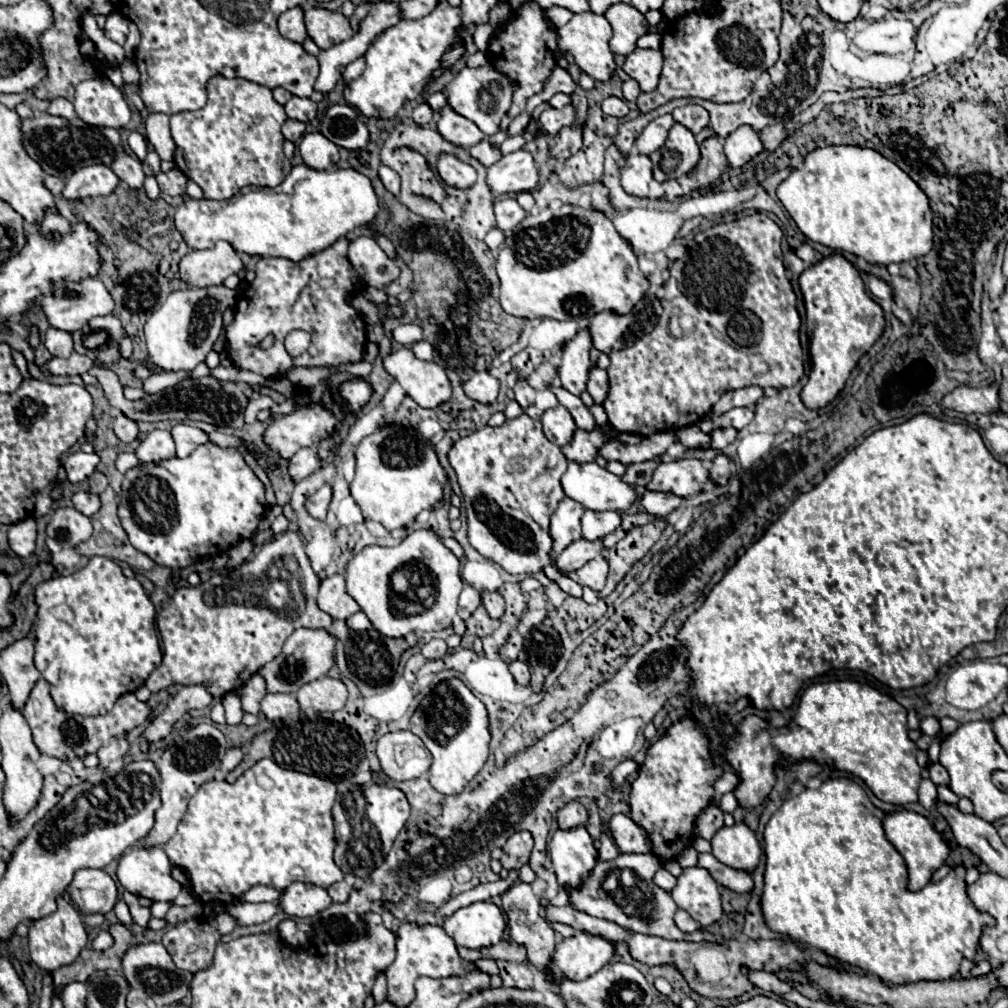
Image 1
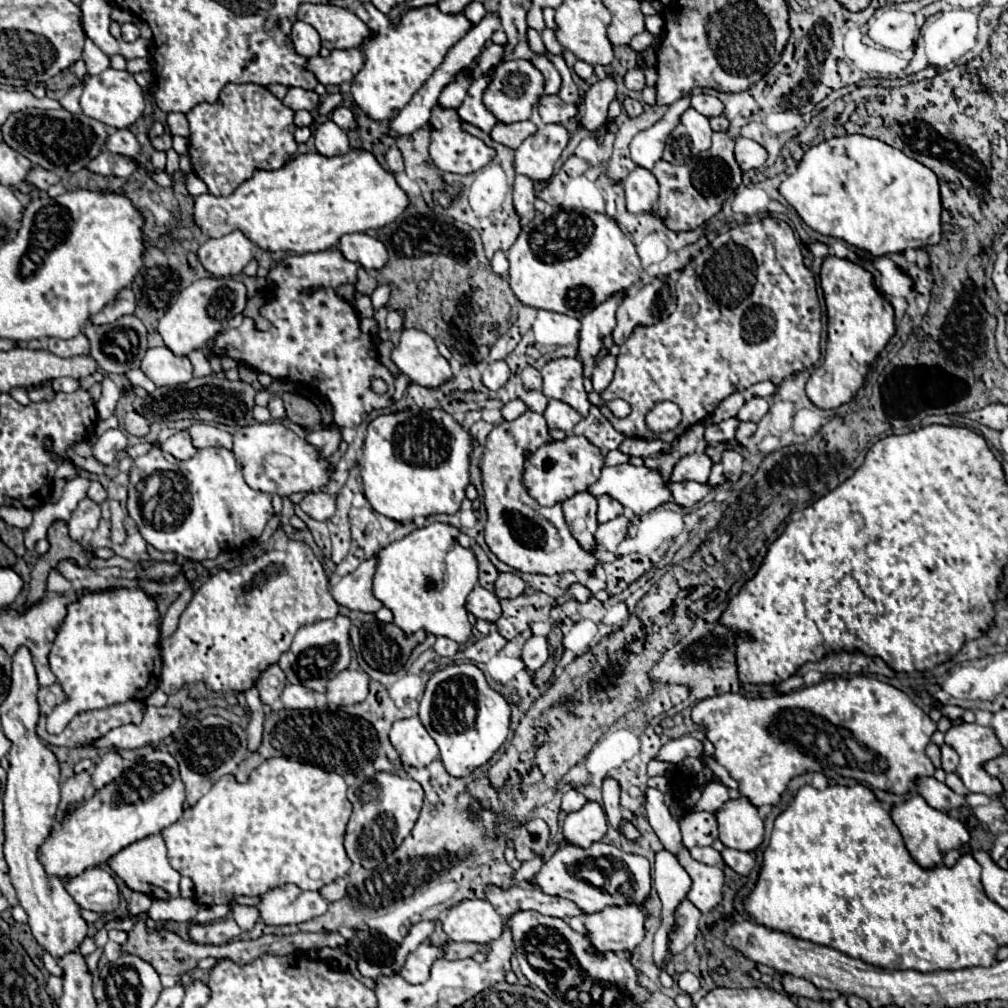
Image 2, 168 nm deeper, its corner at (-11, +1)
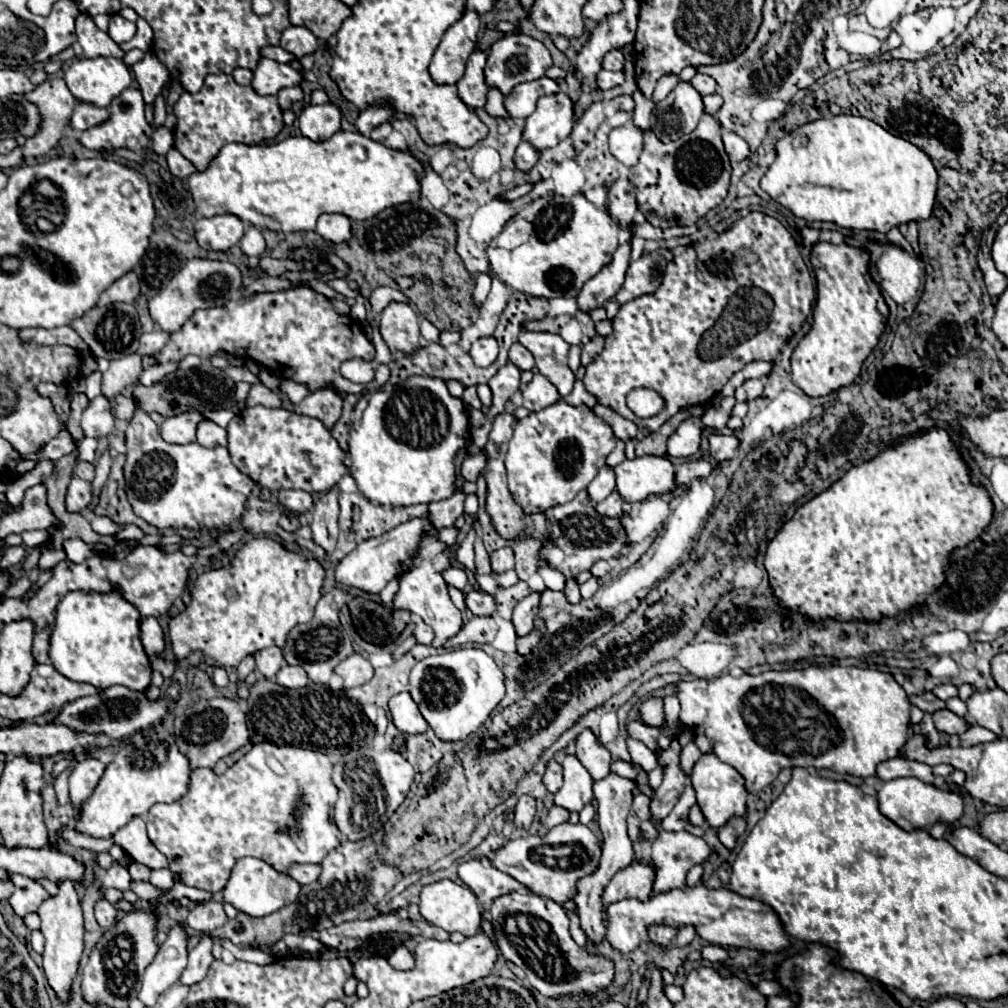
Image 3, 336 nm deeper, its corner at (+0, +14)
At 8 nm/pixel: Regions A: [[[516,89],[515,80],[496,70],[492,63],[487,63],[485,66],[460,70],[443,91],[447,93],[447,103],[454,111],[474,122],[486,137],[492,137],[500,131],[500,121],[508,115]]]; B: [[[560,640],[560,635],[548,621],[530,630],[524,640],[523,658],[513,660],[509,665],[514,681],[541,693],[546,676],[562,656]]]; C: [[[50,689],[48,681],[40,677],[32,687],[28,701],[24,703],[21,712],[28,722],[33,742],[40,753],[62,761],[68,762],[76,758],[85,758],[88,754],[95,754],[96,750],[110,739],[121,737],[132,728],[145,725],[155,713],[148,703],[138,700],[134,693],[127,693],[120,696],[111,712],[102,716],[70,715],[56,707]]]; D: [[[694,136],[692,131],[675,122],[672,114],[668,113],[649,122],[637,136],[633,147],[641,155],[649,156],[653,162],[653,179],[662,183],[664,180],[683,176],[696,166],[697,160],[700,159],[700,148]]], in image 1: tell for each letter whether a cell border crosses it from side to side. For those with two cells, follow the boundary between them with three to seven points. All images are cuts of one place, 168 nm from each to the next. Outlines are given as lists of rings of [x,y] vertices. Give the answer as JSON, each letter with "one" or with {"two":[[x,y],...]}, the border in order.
{"A":"one","B":{"two":[[523,657],[529,668],[529,684]]},"C":"one","D":{"two":[[675,122],[669,128],[661,146],[648,155]]}}

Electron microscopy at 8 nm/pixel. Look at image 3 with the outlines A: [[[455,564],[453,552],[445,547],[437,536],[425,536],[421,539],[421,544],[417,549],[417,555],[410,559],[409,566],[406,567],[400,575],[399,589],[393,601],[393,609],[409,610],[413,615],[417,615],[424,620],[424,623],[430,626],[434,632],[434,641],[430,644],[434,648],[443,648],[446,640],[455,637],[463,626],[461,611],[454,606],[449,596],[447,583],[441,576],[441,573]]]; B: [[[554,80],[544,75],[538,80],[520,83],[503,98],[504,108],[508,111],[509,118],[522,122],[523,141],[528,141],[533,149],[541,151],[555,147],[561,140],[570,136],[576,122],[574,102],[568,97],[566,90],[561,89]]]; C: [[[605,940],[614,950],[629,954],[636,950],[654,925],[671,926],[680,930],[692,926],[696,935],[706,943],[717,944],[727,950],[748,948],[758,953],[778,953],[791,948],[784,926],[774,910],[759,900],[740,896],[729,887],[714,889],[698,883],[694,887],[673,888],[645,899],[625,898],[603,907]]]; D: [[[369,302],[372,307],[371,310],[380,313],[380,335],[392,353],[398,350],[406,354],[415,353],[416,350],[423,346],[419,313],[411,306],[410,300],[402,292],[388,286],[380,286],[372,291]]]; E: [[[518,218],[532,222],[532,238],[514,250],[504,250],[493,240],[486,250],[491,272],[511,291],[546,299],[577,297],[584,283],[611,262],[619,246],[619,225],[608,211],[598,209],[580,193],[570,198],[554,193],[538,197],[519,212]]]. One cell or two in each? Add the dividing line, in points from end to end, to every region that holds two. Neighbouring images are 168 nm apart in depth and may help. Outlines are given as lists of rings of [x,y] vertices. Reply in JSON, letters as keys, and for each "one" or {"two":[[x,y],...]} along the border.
{"A":"one","B":{"two":[[560,88],[556,93],[543,95],[537,101],[532,112],[522,122]]},"C":"one","D":{"two":[[410,304],[406,301],[392,301],[380,313]]},"E":"one"}

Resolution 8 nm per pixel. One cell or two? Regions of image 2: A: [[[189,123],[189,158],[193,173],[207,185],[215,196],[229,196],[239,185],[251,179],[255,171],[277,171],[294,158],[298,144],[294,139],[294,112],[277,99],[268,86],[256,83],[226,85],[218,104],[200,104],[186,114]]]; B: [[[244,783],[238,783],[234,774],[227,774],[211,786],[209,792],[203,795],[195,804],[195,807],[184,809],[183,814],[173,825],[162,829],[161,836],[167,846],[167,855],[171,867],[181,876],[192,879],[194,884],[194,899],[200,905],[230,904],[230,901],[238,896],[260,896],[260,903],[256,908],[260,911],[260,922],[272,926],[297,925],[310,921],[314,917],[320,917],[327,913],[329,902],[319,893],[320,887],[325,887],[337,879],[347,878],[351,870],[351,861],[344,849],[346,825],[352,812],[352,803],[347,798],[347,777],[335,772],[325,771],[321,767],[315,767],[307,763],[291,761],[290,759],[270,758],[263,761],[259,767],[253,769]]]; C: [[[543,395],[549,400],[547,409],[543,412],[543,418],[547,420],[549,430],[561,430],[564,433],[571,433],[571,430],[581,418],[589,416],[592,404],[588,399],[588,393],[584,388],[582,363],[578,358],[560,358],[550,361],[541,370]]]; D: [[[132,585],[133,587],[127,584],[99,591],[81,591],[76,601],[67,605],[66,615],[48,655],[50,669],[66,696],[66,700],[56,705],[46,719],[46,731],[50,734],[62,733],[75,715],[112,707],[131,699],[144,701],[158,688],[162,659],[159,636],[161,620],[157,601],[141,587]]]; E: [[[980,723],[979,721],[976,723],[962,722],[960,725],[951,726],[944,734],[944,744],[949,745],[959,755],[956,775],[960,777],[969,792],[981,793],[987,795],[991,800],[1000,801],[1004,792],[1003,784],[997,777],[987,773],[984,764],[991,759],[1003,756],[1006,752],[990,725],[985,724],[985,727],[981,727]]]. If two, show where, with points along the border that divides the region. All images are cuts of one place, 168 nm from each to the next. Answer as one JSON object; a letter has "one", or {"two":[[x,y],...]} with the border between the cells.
{"A":"one","B":{"two":[[318,890],[303,889],[294,883],[287,883],[271,888],[259,895]]},"C":{"two":[[549,400],[554,398],[566,402],[582,417]]},"D":"one","E":"one"}

